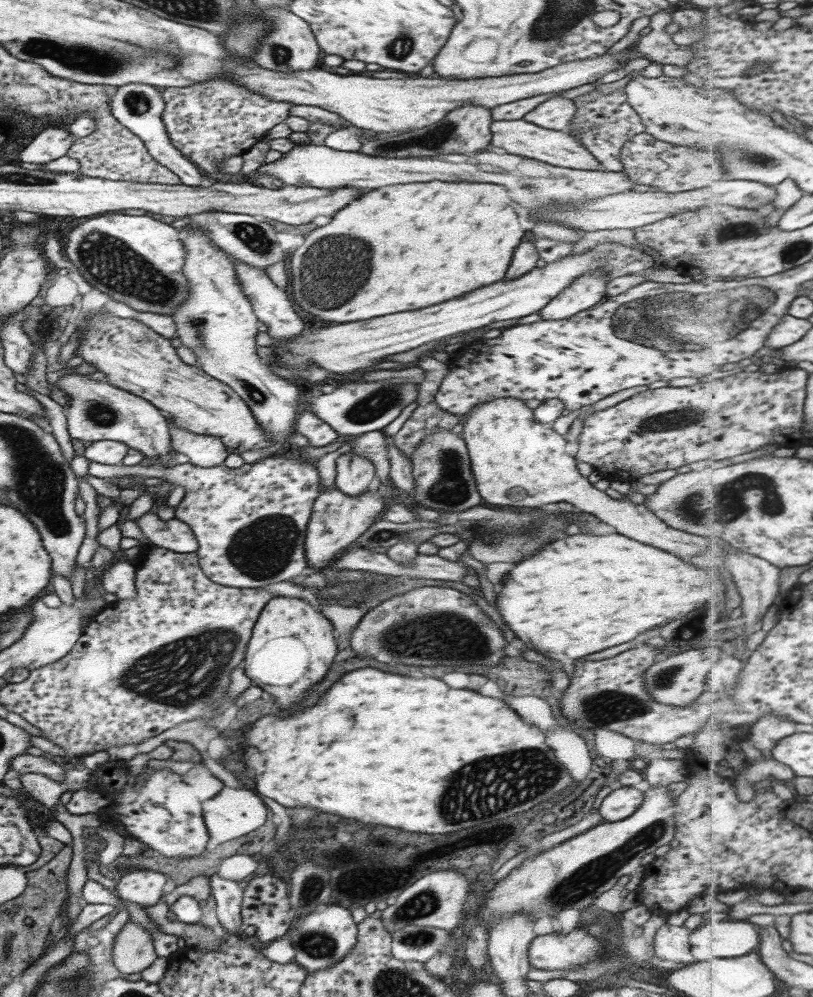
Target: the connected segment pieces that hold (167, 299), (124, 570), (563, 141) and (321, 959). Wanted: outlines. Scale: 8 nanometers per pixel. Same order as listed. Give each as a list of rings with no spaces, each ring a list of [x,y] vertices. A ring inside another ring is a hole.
[[[111,214],[87,217],[84,222],[69,230],[65,242],[65,256],[90,288],[96,288],[108,294],[112,300],[123,302],[139,312],[172,315],[174,308],[187,296],[187,281],[182,275],[183,257],[181,232],[161,221],[150,217],[150,214]]]
[[[118,560],[110,564],[100,576],[101,588],[111,592],[117,600],[130,599],[135,596],[134,587],[135,566],[126,560]]]
[[[523,119],[496,120],[491,121],[490,142],[491,146],[499,147],[501,152],[532,158],[539,162],[546,162],[551,166],[558,166],[561,169],[600,171],[597,166],[601,164],[582,144],[567,134],[566,130],[547,130]]]
[[[323,905],[321,910],[313,910],[301,919],[299,931],[290,929],[286,937],[290,940],[290,945],[294,948],[295,963],[303,968],[305,972],[321,971],[339,963],[345,958],[356,943],[356,924],[351,919],[349,909],[341,906]]]

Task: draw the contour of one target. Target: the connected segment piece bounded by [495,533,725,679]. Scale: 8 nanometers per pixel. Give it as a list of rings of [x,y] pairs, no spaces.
[[[577,534],[553,540],[533,556],[517,562],[517,566],[513,566],[501,580],[501,592],[497,594],[495,608],[499,610],[499,616],[507,628],[511,626],[511,632],[525,644],[527,650],[535,650],[556,660],[570,679],[575,659],[629,642],[639,632],[653,626],[663,626],[709,600],[723,600],[723,592],[725,584],[719,572],[697,570],[669,552],[643,546],[641,542],[633,542],[622,534]]]

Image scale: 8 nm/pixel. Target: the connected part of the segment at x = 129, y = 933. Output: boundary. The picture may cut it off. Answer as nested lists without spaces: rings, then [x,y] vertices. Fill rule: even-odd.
[[[130,921],[116,934],[111,956],[112,964],[123,975],[145,970],[157,958],[151,935],[140,925]]]

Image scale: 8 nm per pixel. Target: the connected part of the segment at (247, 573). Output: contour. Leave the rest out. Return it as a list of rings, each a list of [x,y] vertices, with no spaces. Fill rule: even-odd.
[[[265,456],[253,464],[243,464],[234,470],[225,466],[200,468],[191,464],[179,464],[171,468],[163,466],[123,466],[97,464],[89,461],[87,475],[106,479],[110,477],[157,477],[168,480],[171,485],[184,488],[181,501],[174,507],[174,518],[187,523],[198,547],[195,550],[202,573],[215,584],[233,588],[258,588],[294,580],[306,573],[304,553],[306,526],[311,507],[318,495],[319,483],[315,467],[311,463],[293,460],[289,456]]]

